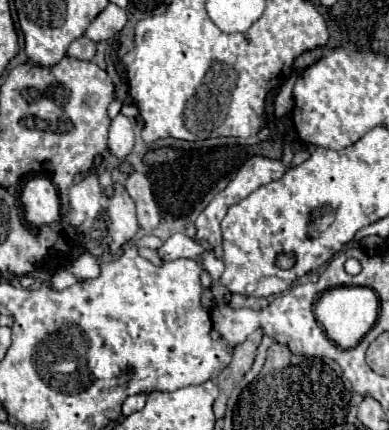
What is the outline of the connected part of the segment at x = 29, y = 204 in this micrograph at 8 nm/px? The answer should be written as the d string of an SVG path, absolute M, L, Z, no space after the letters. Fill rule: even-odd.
M36 175L24 185L20 203L24 207L24 219L34 225L50 225L60 217L60 197L50 178Z

